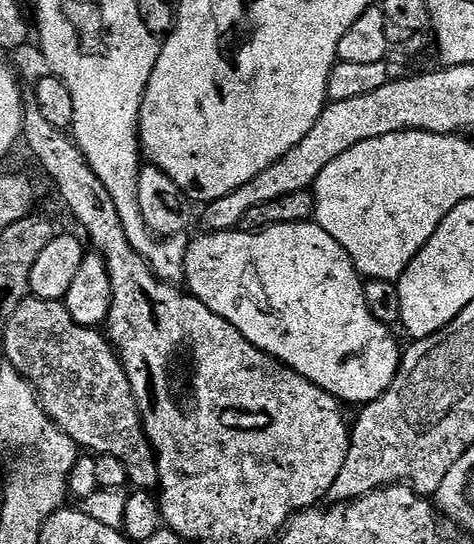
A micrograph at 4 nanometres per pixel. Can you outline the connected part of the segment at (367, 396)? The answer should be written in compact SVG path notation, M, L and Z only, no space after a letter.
M315 221L279 223L277 227L266 227L263 231L237 229L234 231L200 233L197 239L193 238L188 244L183 282L195 299L202 301L202 305L206 305L206 309L218 313L218 317L230 321L230 325L234 325L234 329L238 329L238 333L242 333L242 337L246 337L246 341L250 341L250 345L262 349L279 363L285 363L290 369L294 369L299 375L306 377L326 393L330 393L341 404L356 403L355 405L363 405L374 402L378 397L382 397L382 393L386 393L386 389L390 389L390 385L398 373L402 358L402 347L396 344L396 339L392 336L393 328L387 323L378 321L370 313L364 296L365 280L356 270L354 261L350 261L350 253L346 253L346 249L342 249L342 245L338 245L338 241L334 241L334 237L330 237L330 233L326 233L326 229L322 229L320 224Z

